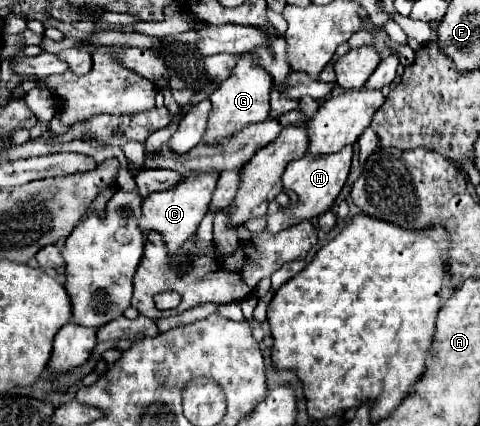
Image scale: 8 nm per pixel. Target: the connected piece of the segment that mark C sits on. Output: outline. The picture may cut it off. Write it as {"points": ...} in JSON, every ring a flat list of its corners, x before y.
{"points":[[204,172,200,176,186,176,186,180,180,182,178,186,164,192,154,192,150,194,150,198,144,198,142,216,138,222,142,228,142,234,148,234,150,230,158,232,162,240,166,240,168,252,174,254,198,230,198,224,208,212,208,202,216,188,216,180,218,180,216,172]]}

